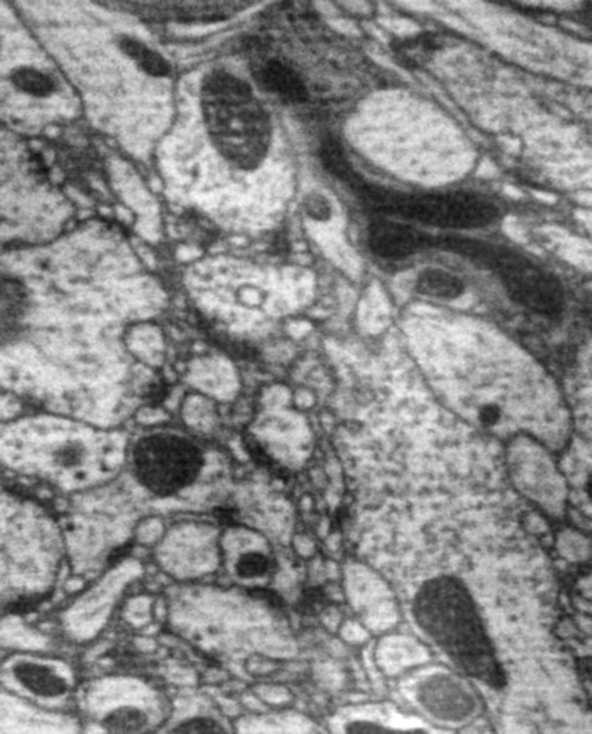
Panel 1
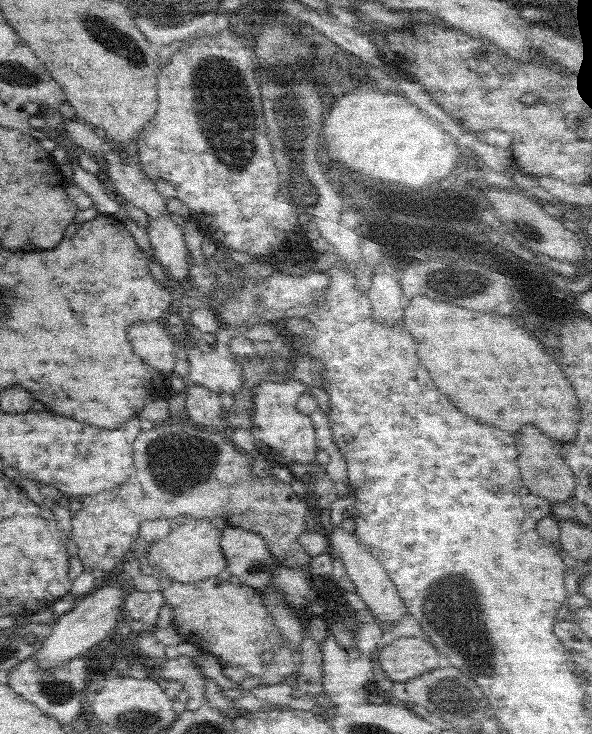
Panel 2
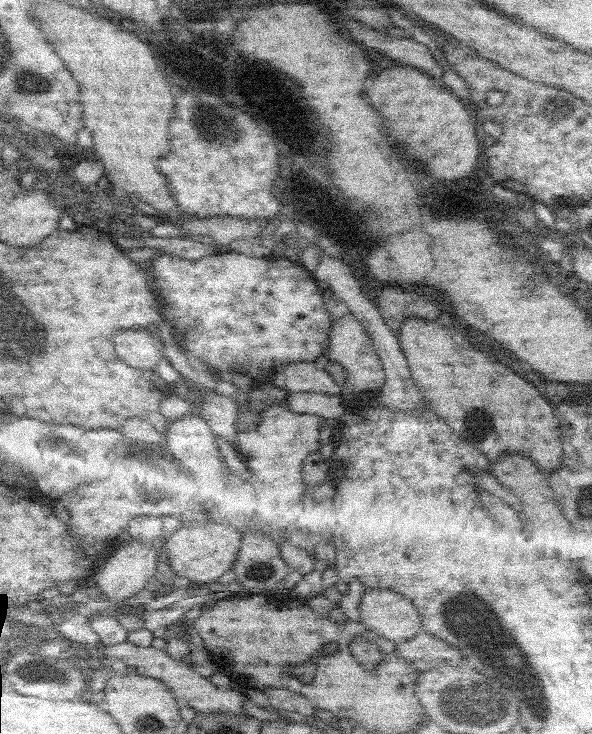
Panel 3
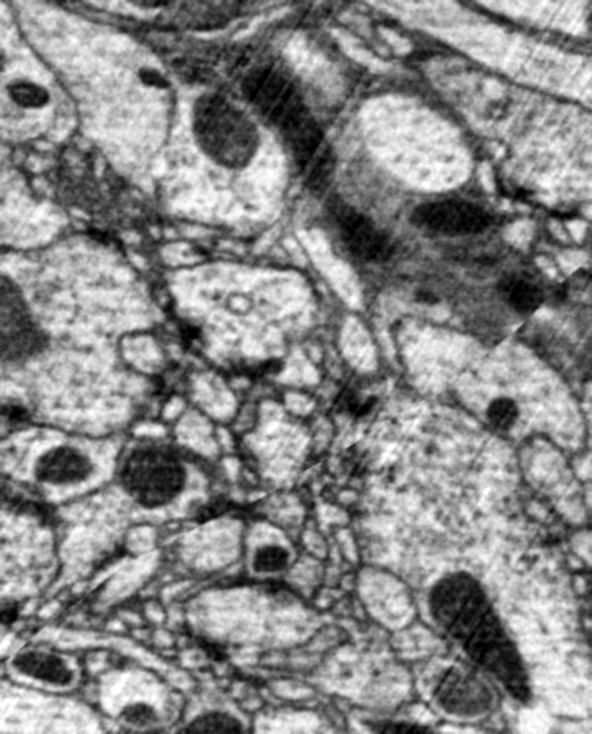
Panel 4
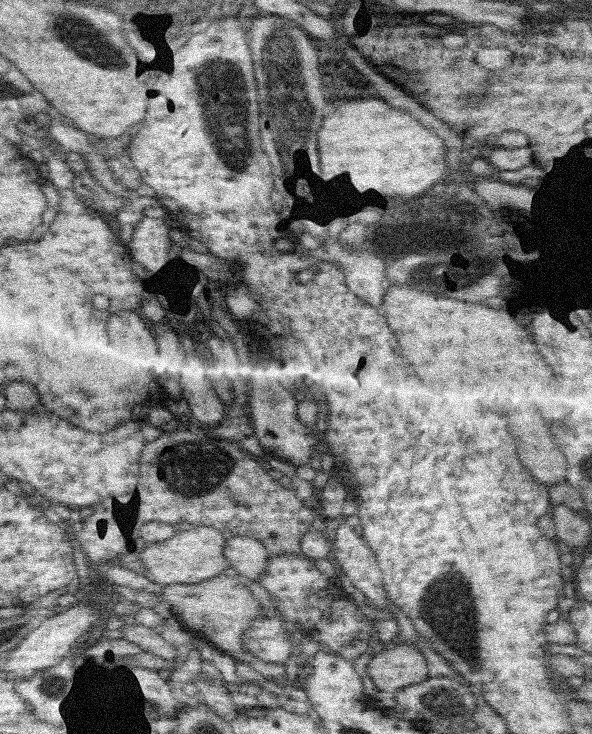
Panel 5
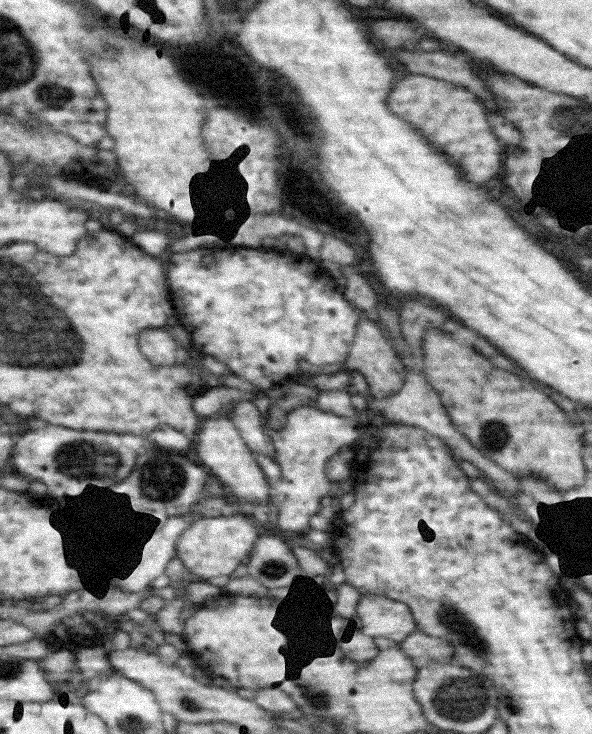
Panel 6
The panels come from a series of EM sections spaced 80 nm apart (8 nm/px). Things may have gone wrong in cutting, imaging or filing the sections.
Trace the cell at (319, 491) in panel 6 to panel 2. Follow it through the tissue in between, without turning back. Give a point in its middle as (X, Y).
(286, 436)

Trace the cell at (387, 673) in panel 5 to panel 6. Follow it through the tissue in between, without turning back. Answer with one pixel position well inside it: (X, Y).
(421, 649)

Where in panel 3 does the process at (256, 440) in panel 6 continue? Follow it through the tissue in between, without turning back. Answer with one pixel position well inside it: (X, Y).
(221, 413)

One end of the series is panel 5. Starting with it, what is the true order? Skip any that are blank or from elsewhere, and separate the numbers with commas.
5, 2, 1, 4, 3, 6

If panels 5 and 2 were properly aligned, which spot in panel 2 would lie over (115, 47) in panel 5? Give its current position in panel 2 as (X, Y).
(120, 31)

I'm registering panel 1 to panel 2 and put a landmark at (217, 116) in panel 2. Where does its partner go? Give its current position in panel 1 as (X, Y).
(227, 119)

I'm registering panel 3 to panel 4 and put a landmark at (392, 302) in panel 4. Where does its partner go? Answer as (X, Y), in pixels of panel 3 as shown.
(386, 295)

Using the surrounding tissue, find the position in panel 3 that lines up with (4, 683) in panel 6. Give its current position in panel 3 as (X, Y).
(24, 684)

